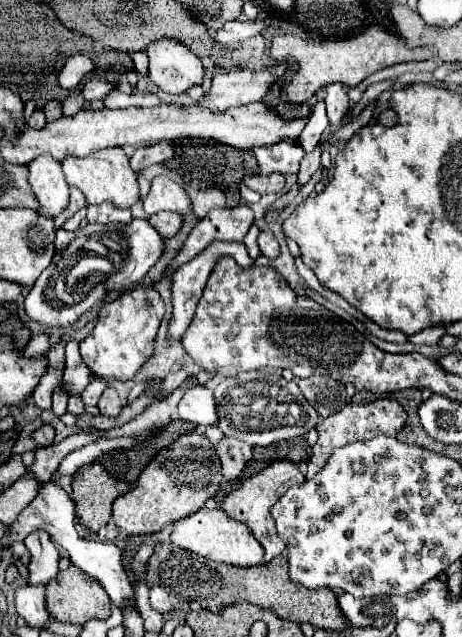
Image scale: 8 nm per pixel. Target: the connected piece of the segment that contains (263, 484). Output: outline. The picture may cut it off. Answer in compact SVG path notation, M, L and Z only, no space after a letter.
M277 460L277 462L271 462L267 468L263 468L259 474L247 478L237 490L231 490L225 496L223 510L231 518L235 518L235 520L239 520L239 522L243 522L243 524L247 524L251 528L253 536L265 548L265 562L269 562L271 558L275 558L277 554L281 554L283 548L285 548L283 540L277 536L275 522L271 518L271 508L281 498L283 492L287 492L295 484L301 484L303 480L305 480L305 476L299 472L299 468L293 468L293 462L289 462L289 460Z

